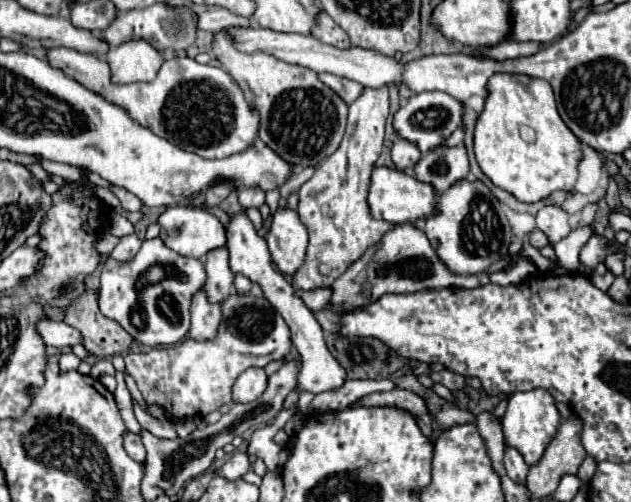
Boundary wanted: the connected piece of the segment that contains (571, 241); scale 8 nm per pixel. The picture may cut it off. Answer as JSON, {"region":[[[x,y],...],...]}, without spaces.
{"region":[[[591,225],[579,227],[579,229],[573,229],[565,239],[561,239],[559,243],[555,243],[557,265],[563,267],[569,273],[579,271],[579,253],[581,253],[583,245],[589,241],[589,237],[593,233],[595,233],[595,229]]]}

